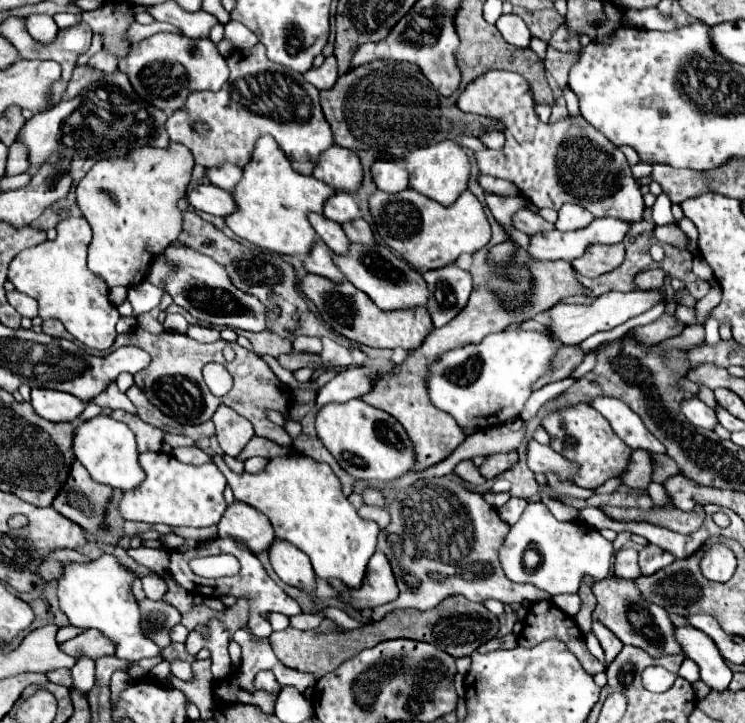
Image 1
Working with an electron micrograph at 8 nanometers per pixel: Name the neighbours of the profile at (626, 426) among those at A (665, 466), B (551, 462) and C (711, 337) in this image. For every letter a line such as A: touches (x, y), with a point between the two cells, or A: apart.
A: touches (658, 453)
B: apart
C: apart

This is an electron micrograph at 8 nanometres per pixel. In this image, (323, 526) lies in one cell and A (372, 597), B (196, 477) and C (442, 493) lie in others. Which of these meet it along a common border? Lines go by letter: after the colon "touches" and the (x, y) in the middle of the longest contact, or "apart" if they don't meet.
A: touches (361, 581)
B: touches (220, 471)
C: touches (376, 539)

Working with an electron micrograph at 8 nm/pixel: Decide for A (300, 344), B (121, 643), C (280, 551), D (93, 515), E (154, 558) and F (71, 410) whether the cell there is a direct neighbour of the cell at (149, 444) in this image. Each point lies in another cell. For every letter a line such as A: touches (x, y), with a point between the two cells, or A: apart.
A: apart
B: apart
C: apart
D: apart
E: apart
F: apart

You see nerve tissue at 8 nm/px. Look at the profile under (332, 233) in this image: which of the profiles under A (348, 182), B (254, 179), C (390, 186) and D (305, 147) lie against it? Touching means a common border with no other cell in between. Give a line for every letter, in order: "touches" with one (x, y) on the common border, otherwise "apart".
A: apart
B: touches (311, 224)
C: apart
D: apart

